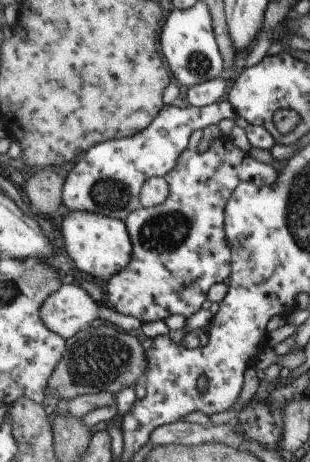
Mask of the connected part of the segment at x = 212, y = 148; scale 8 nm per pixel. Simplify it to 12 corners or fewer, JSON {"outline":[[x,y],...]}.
{"outline":[[202,131],[163,176],[168,196],[123,220],[126,268],[104,303],[187,319],[226,281],[223,210],[268,164]]}

